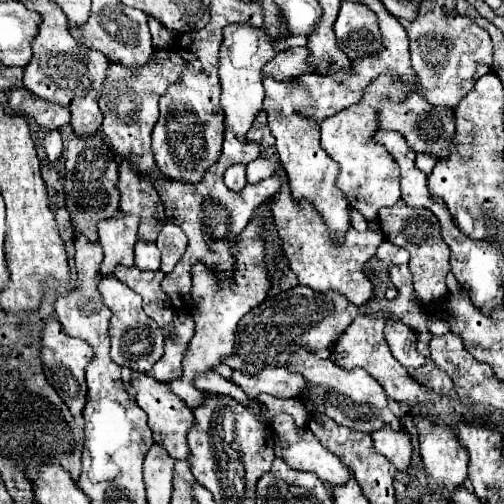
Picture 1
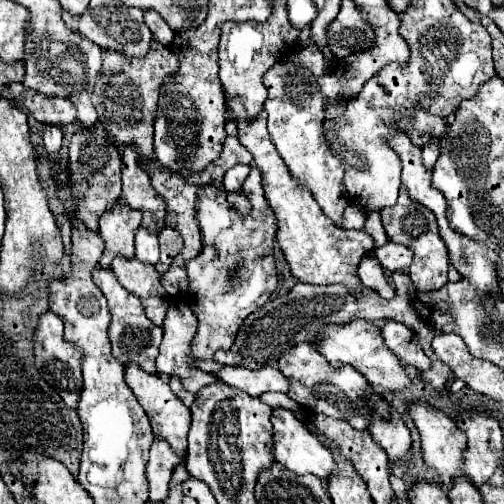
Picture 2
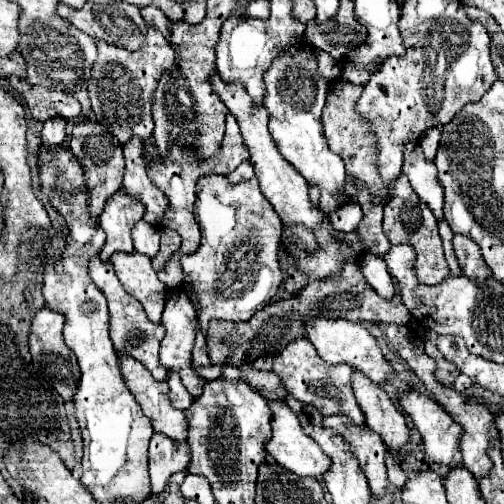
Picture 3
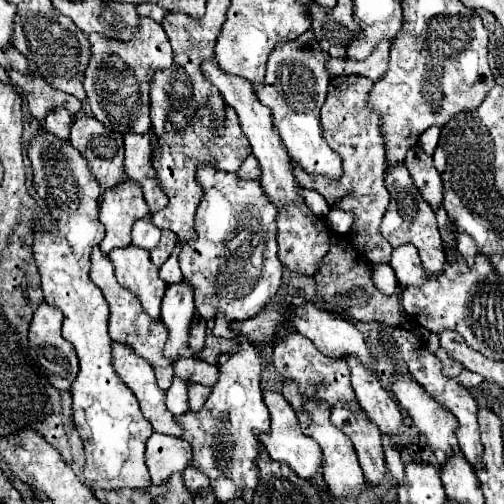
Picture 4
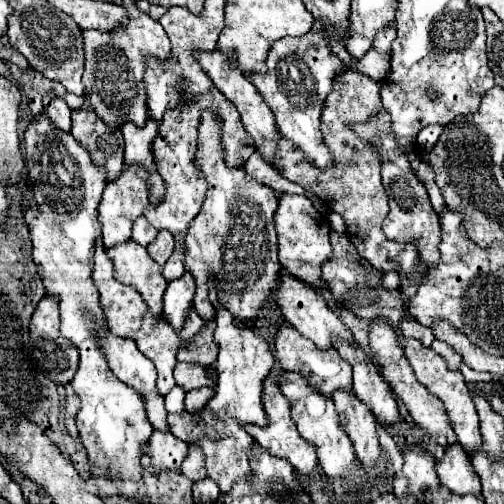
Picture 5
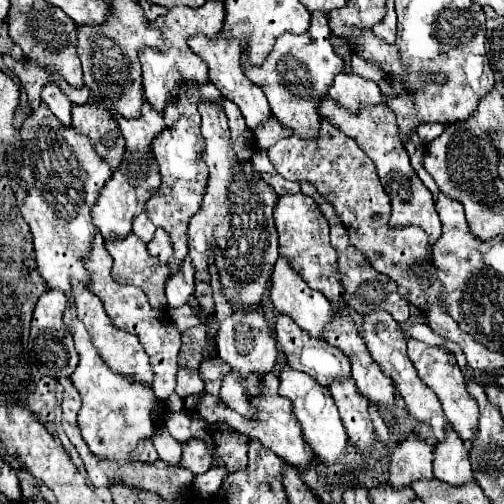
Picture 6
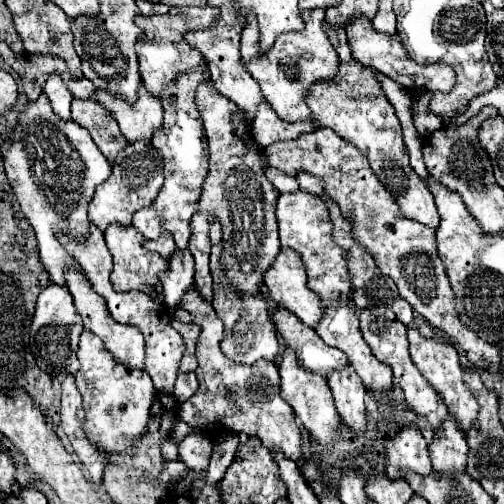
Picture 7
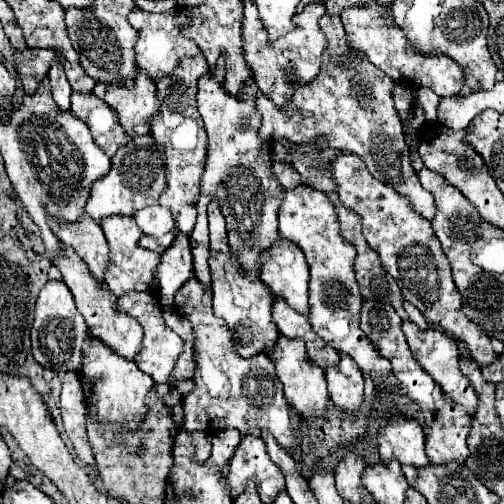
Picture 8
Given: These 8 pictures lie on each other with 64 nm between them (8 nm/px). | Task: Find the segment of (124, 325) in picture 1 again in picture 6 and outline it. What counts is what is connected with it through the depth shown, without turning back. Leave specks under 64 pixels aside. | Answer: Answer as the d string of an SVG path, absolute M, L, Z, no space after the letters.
M96 232L94 238L94 246L90 256L84 260L90 278L92 278L92 292L102 300L106 314L110 316L112 324L124 332L136 334L140 338L140 344L144 348L144 352L150 358L150 364L154 368L154 394L160 400L166 400L176 386L176 370L178 370L178 352L180 352L180 332L176 330L176 324L172 322L172 318L168 316L168 312L156 312L154 308L150 308L148 298L144 296L144 292L140 292L140 288L134 286L124 286L118 284L112 278L112 256L108 256L106 248L104 248L104 238L100 236L100 232Z

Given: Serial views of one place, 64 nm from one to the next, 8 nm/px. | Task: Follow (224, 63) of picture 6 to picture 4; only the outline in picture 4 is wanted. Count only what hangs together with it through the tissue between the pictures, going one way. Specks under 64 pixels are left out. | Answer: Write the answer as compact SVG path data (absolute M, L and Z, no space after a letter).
M208 60L208 64L204 64L204 76L218 88L220 96L224 98L224 104L228 104L236 110L242 132L246 134L246 138L252 146L252 154L256 156L256 160L260 164L260 170L262 170L260 186L262 186L264 194L268 196L268 200L278 208L278 212L282 212L290 206L304 204L304 198L300 194L302 186L298 184L296 176L292 174L292 164L290 164L288 156L284 156L284 146L280 144L280 140L276 140L276 132L272 132L272 114L268 112L268 108L264 108L264 104L260 104L260 100L256 98L252 88L248 88L248 82L240 80L238 76L224 76L224 72L220 72L220 68L216 68L216 60Z

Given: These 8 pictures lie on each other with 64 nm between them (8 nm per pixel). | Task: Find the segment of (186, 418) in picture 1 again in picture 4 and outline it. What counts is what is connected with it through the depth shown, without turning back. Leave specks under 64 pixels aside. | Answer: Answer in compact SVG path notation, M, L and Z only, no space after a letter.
M114 342L114 348L112 348L112 364L114 364L114 370L116 374L124 380L124 384L134 392L134 396L138 398L140 402L140 408L142 408L142 414L150 420L152 428L160 434L170 434L170 436L176 436L176 438L182 438L182 426L180 422L176 420L176 416L166 408L166 390L158 388L156 384L156 378L154 378L154 372L150 368L148 362L140 360L140 356L136 356L132 350L124 348L124 346L118 346Z

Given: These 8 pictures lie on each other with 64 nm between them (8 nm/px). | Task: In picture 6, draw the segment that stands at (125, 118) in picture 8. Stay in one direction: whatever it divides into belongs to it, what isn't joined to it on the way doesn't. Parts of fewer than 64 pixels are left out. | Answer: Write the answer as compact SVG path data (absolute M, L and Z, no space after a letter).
M144 102L140 120L120 120L120 118L116 120L118 120L120 132L124 134L128 152L140 152L140 154L150 152L152 140L164 128L162 116L158 112L152 112L152 108L148 108L148 102Z

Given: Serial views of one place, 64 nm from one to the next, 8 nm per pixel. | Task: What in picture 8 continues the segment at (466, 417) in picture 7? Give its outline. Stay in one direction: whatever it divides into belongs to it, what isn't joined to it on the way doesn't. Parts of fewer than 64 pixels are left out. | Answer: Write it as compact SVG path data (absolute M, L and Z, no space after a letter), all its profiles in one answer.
M404 322L402 330L406 334L406 340L410 344L410 350L416 358L416 362L420 364L420 368L424 368L424 372L428 372L432 376L432 380L442 388L442 392L458 406L462 406L470 416L476 412L478 406L478 396L474 392L474 388L468 384L468 378L460 372L460 358L458 358L458 346L454 342L454 338L448 338L444 332L440 330L426 330L422 332L414 322Z

